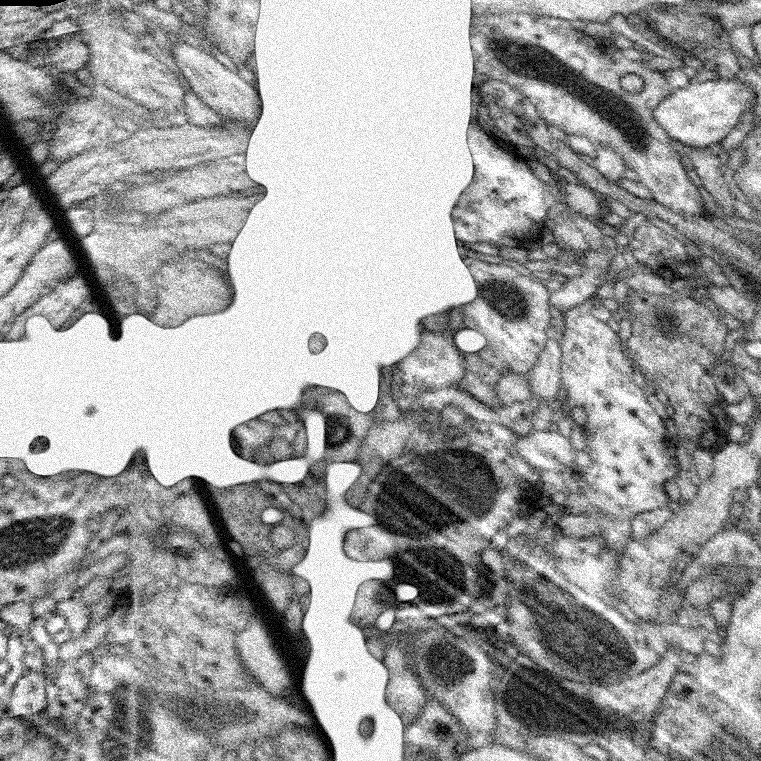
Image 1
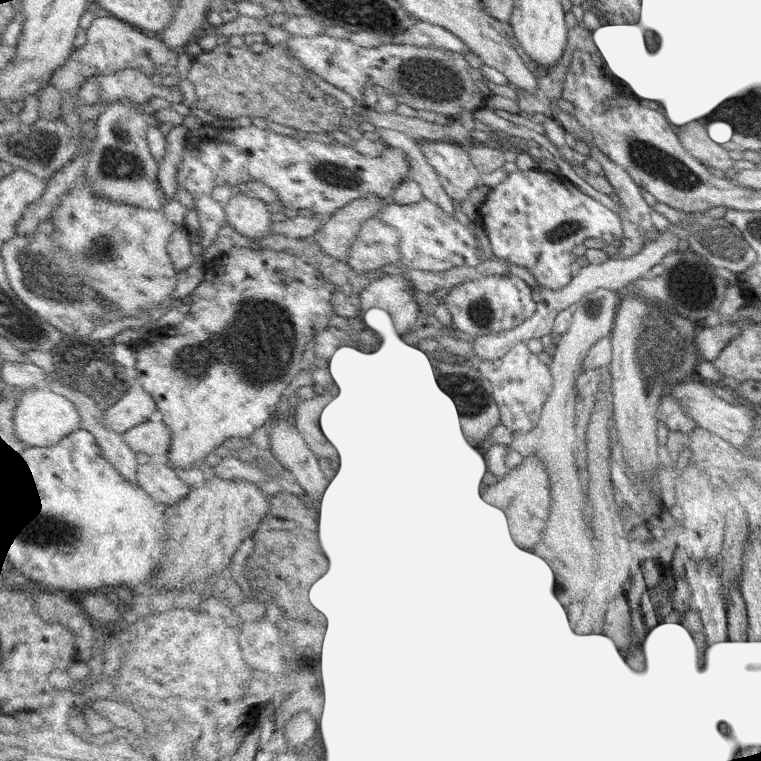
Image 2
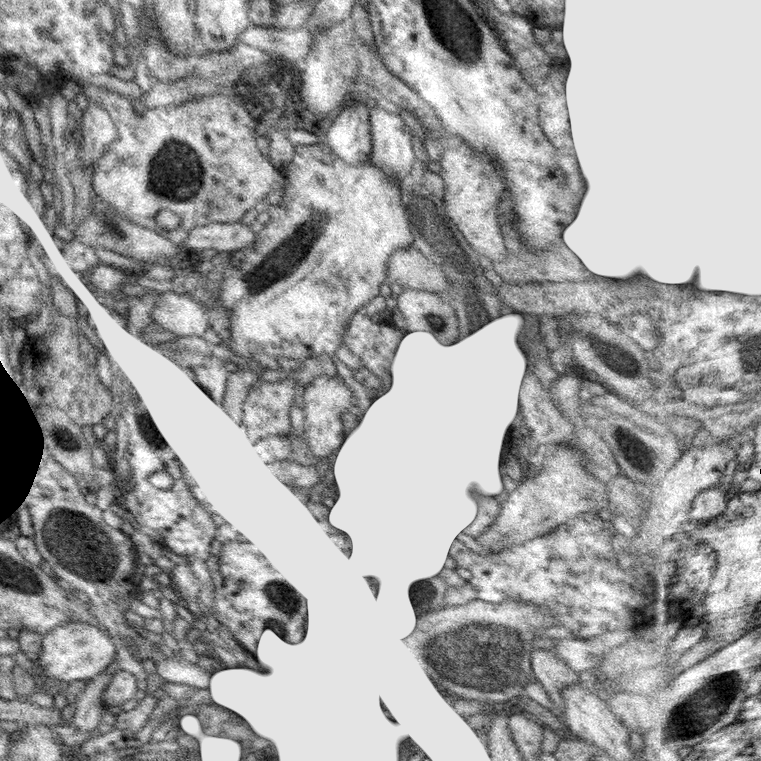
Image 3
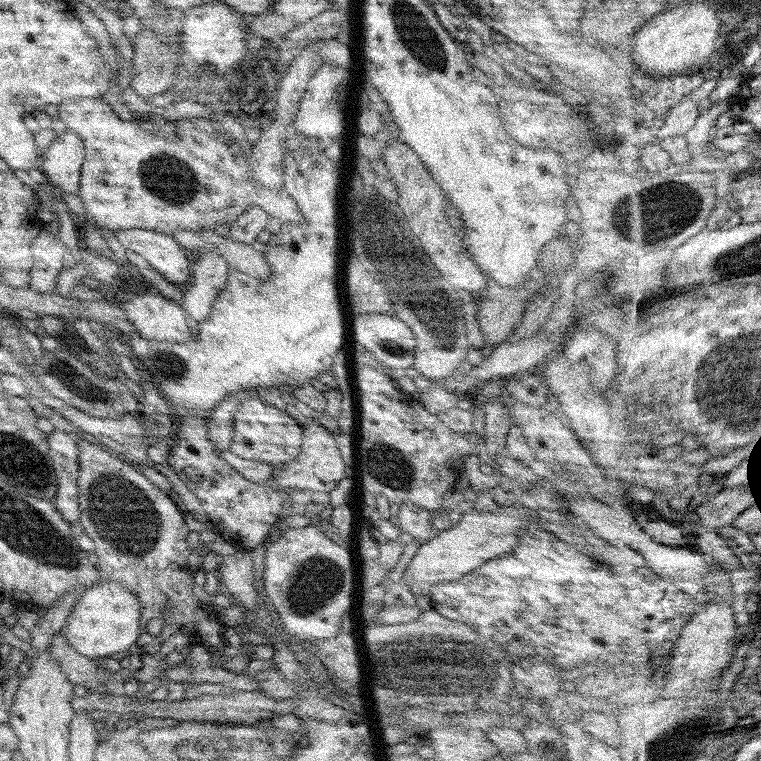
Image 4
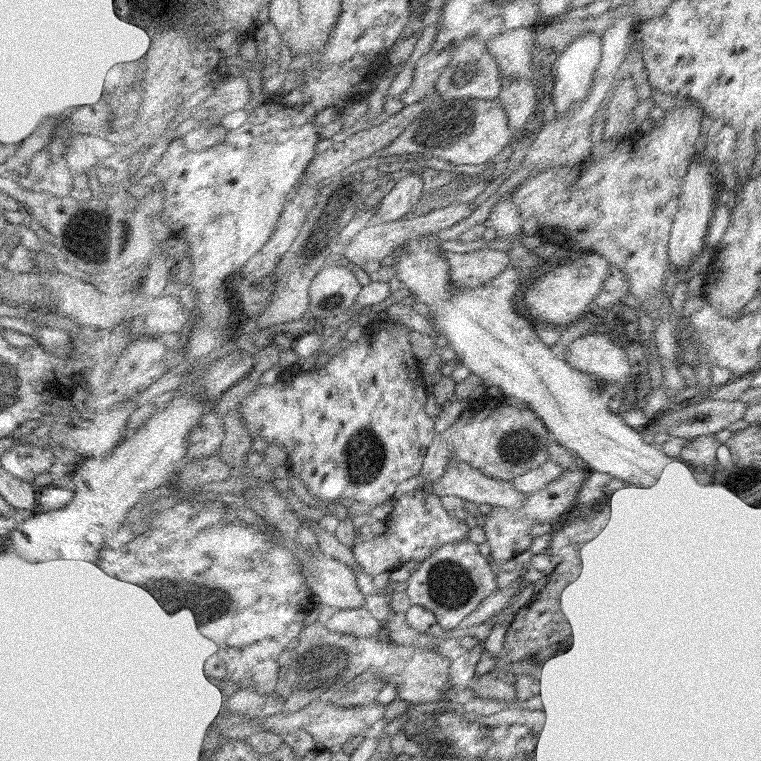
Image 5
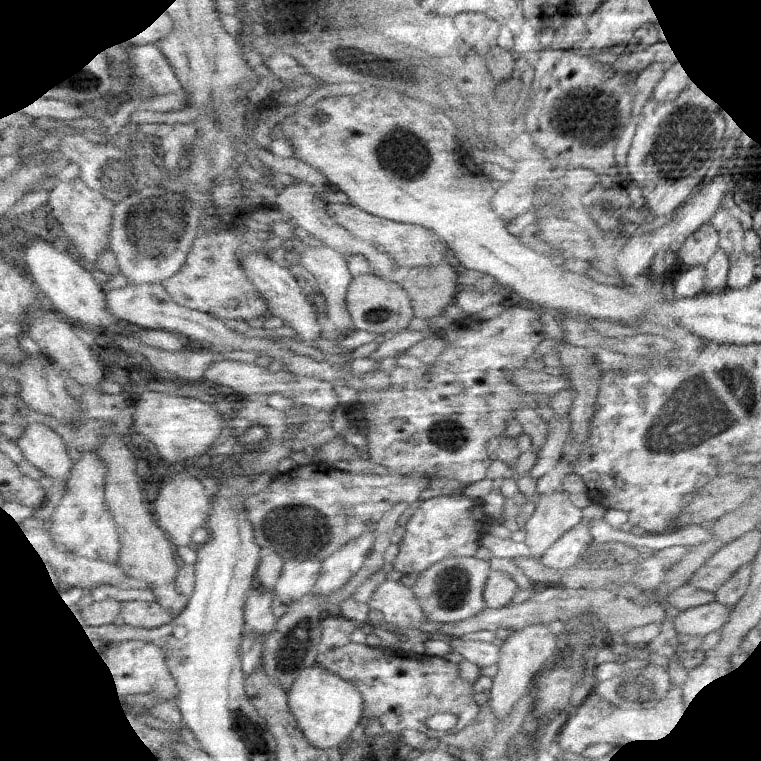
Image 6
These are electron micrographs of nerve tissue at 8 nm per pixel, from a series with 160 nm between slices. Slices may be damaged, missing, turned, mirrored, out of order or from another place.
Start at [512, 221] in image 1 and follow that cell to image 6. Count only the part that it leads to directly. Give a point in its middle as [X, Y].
[450, 590]

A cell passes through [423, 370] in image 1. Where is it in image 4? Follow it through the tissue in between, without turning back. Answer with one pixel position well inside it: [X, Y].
[319, 467]

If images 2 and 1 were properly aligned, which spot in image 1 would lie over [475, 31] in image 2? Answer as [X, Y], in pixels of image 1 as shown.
[689, 188]

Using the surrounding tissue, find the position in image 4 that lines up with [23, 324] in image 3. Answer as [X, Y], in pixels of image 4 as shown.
[25, 300]

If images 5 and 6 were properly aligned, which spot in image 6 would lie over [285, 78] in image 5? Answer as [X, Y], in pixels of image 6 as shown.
[251, 71]

